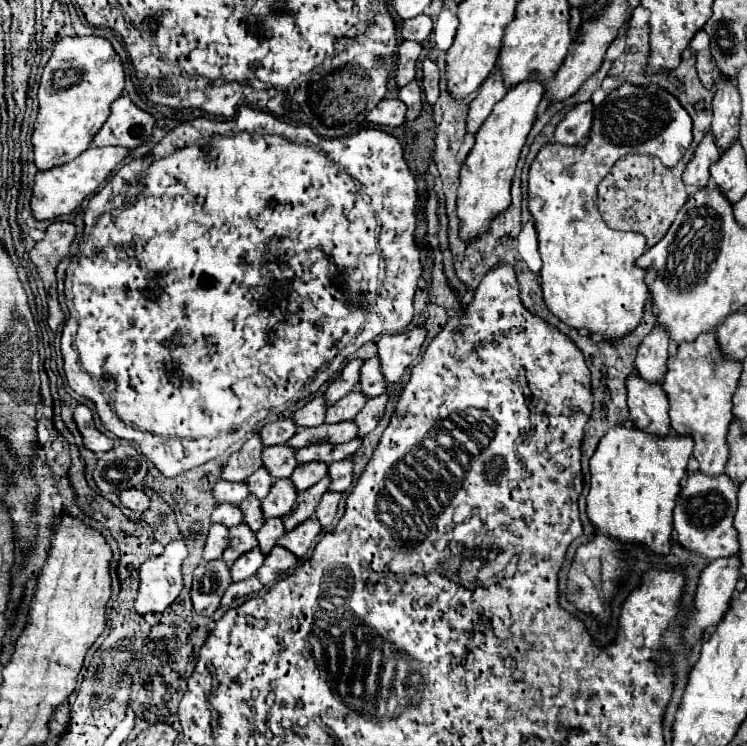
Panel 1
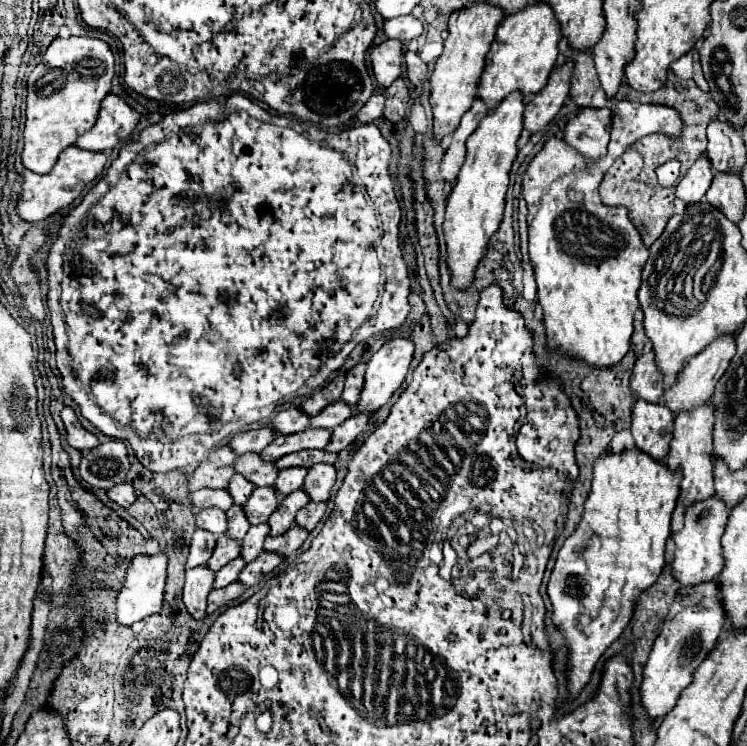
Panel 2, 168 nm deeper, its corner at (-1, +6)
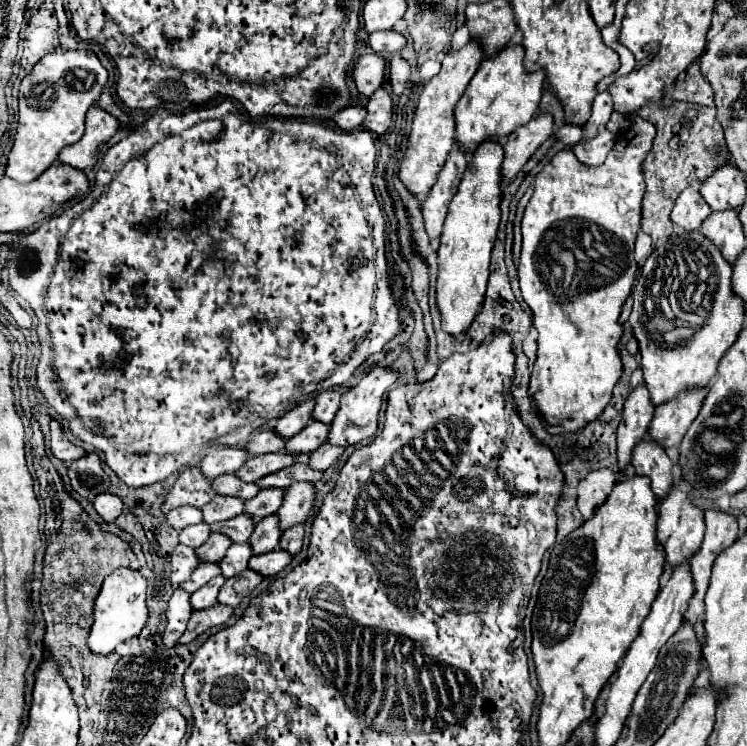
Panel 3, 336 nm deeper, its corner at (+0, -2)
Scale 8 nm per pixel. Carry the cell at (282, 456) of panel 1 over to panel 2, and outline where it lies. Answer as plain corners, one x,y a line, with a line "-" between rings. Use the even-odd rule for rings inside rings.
259,453
255,455
245,455
245,457
237,457
235,461
235,473
243,475
247,481
251,481
255,487
267,487
273,485
273,481
277,479
279,469
273,469
273,463
267,461
259,461

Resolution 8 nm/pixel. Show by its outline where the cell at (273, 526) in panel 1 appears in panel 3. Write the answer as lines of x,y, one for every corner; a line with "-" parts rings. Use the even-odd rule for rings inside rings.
246,541
246,543
240,543
240,545
234,543
234,545
226,551
224,559
220,561
222,575
224,575
224,577
234,577
234,575
242,573
244,569
248,569
248,559
250,559
250,557
252,557
252,549
250,549
248,541

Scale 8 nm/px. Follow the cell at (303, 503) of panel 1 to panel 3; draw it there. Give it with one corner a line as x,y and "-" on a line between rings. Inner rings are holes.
276,515
264,517
264,521
258,521
256,529
250,537
254,555
270,553
272,549
276,549
280,543
280,535
282,535
282,531
280,531
280,521
276,521

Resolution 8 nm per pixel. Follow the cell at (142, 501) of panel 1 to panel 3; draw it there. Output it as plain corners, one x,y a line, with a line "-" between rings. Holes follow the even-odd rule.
100,493
92,503
94,503
94,509
98,511
98,515
106,523
116,521
116,517
120,517
120,513
124,511
122,499
118,495
114,495
114,493

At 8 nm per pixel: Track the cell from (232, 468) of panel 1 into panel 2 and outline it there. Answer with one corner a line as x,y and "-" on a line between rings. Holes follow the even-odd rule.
219,447
193,471
189,477
189,491
197,491
203,487
209,489
225,489
233,475
233,453
229,453
229,447

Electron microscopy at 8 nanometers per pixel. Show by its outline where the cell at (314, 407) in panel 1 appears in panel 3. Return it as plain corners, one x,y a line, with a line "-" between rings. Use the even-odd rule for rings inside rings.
264,429
264,431
258,431
256,435
252,435
252,439
246,443
246,449
248,449
252,455
276,453
276,451
282,451
282,449
284,449
286,441
288,441
288,439
280,437
274,429

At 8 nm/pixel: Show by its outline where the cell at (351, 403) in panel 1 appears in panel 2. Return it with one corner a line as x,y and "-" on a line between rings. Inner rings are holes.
333,403
333,405
327,405
317,417
311,417
311,423
309,427
319,427
319,429
333,429
337,425
341,425
345,419
351,417
351,407
349,405
341,405
339,403

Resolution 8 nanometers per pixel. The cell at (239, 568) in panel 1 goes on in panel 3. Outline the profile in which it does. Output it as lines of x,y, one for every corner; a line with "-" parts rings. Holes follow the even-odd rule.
218,575
212,581
208,581
208,585
204,585
202,589
198,589
196,593
192,593
192,607
194,609
208,609
212,605
216,605
216,597
220,593
220,587
226,583
226,577

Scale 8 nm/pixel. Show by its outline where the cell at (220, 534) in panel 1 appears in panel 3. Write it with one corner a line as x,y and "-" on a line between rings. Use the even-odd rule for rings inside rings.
178,545
172,553
172,575
170,581
174,587
184,583
192,571
200,565
200,557
196,557
194,549
188,549
188,545

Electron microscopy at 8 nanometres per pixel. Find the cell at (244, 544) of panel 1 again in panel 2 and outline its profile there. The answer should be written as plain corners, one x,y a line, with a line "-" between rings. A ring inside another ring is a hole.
221,535
221,537
217,537
217,545
213,549
213,555
211,555
211,559
205,565
209,569
213,569
213,571
219,571
223,565
227,565
235,557
239,557
239,551
241,551
239,541
233,541
233,539

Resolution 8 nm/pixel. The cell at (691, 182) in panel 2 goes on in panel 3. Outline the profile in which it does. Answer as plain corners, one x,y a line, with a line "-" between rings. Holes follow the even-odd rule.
694,187
684,189
672,209
672,221
682,225
686,231
692,229
700,229
702,221
710,215
708,205
704,205
704,197
700,197
700,193

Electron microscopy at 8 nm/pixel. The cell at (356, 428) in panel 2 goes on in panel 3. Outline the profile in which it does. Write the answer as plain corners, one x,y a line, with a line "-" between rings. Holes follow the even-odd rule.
324,443
320,449
316,449
312,455
310,455
310,461
308,465
312,469
318,469
318,471
326,471
342,453
344,453
346,447
340,447
340,445
328,445

